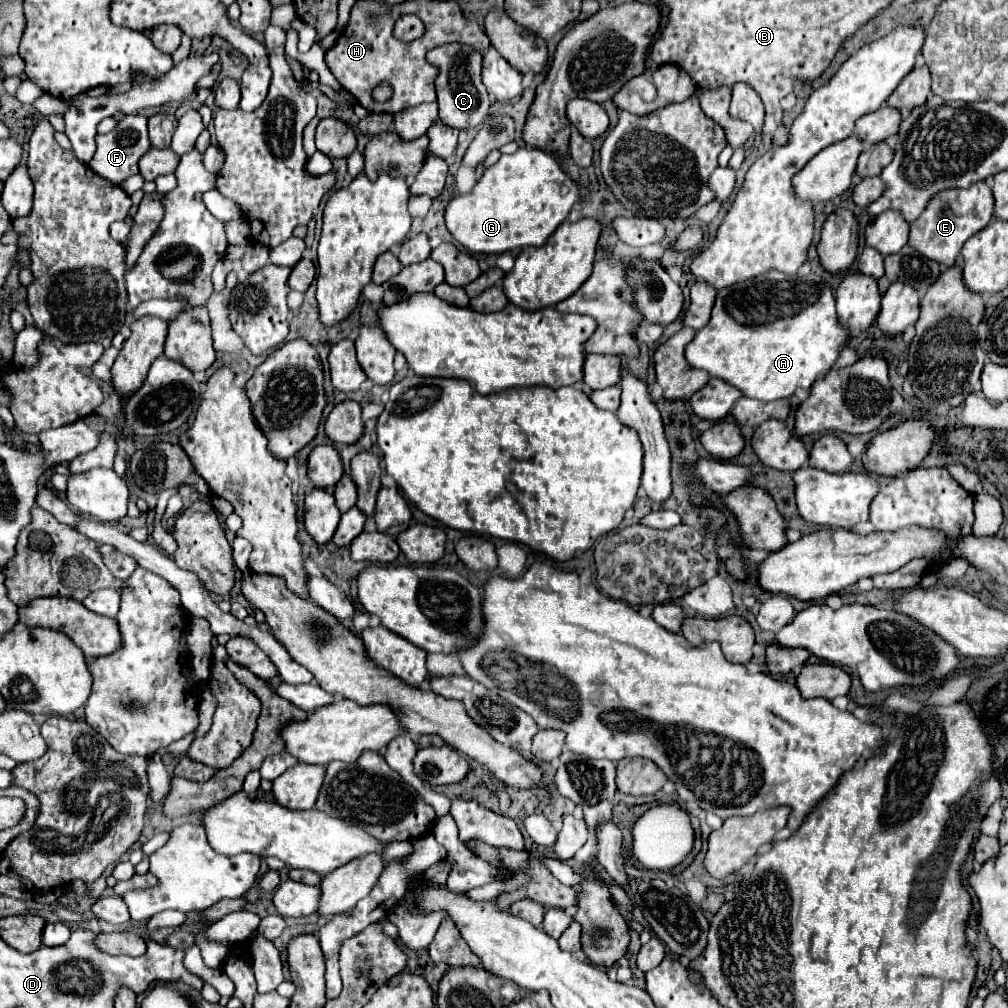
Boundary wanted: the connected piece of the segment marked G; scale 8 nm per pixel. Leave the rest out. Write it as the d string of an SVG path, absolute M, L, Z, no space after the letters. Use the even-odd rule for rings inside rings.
M518 149L512 155L502 155L498 163L488 167L480 181L474 185L470 193L456 195L446 205L446 227L452 237L470 253L504 253L520 247L542 247L546 245L548 237L556 231L556 227L568 217L574 203L580 197L588 195L588 189L574 183L558 165L554 155L544 153L540 149Z

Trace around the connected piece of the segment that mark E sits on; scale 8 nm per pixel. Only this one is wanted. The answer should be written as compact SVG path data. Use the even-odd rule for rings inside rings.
M988 181L972 183L966 189L944 189L938 191L922 211L922 215L912 223L910 229L910 245L946 267L954 265L960 257L962 245L980 229L984 229L994 217L994 195Z

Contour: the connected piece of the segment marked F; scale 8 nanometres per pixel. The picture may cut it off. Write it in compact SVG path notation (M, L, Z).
M128 115L124 117L118 127L106 135L96 135L96 153L88 163L102 179L120 185L130 175L138 173L138 159L150 149L148 131L146 131L146 117L142 115Z

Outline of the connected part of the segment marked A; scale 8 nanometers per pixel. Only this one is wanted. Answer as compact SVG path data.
M768 271L760 277L718 291L712 319L696 333L694 341L686 347L686 359L692 367L704 369L712 377L720 377L726 383L738 387L746 397L776 401L792 397L798 387L810 389L816 379L830 371L848 341L850 333L838 321L834 291L828 281L816 283L804 277L800 279L796 275Z

